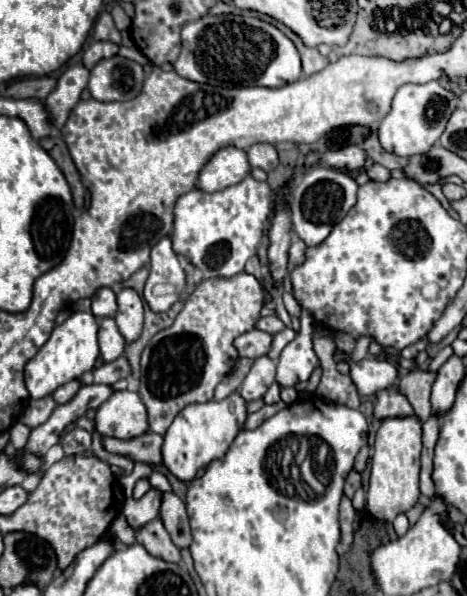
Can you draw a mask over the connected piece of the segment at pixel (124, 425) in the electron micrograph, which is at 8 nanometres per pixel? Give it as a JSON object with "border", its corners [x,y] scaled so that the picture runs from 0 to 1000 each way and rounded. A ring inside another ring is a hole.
{"border":[[[244,658],[206,688],[206,721],[218,732],[278,738],[317,725],[313,685],[291,658]]]}

